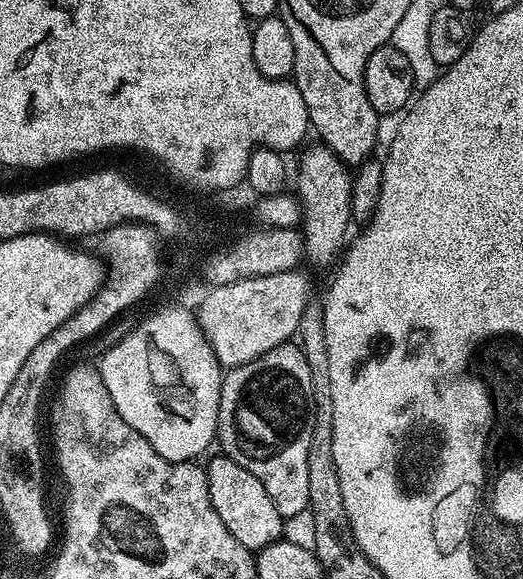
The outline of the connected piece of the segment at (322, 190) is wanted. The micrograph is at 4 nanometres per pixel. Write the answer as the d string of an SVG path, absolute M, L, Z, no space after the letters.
M314 142L301 156L295 195L301 202L303 213L299 228L304 235L304 259L310 260L317 268L325 268L329 263L332 265L346 247L350 235L349 220L354 219L353 176L350 169L327 145Z

